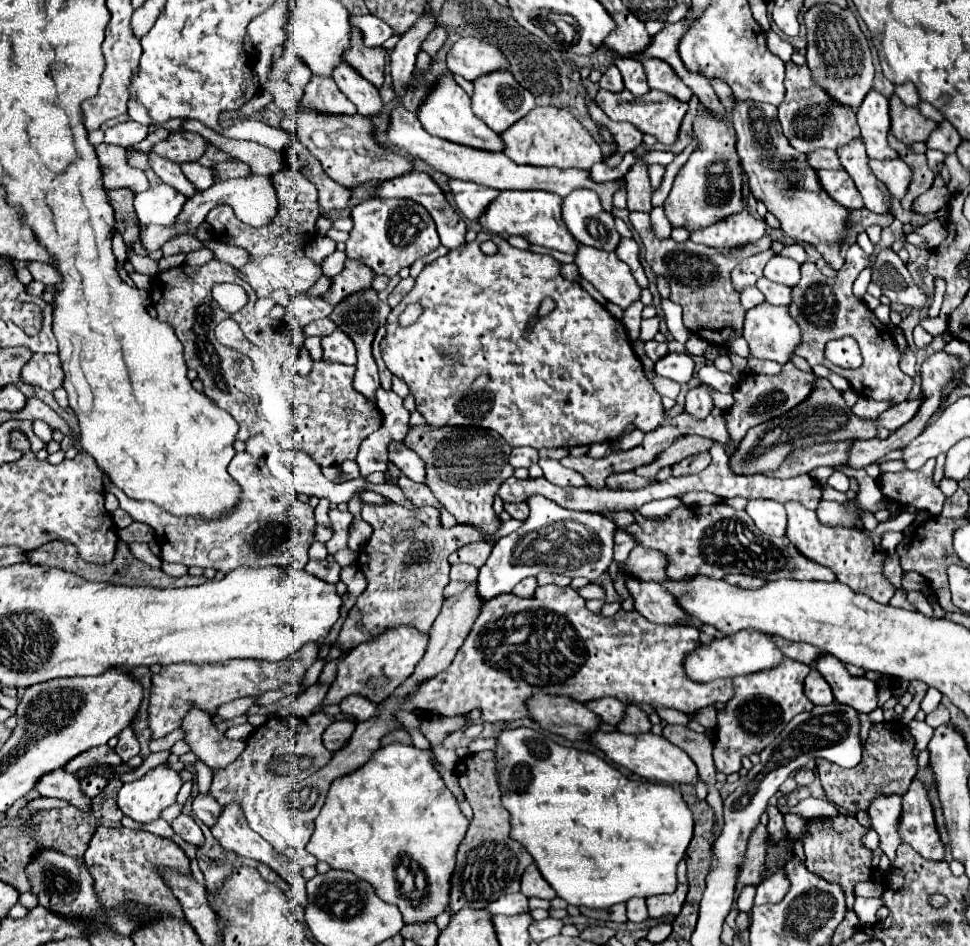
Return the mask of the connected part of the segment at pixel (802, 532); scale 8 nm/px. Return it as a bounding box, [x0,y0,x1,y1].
[786,504,916,604]

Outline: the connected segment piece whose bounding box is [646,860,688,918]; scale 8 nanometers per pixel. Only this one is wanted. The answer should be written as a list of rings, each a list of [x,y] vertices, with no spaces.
[[[682,860],[678,864],[678,888],[670,896],[652,896],[646,900],[650,918],[662,918],[662,916],[678,916],[682,910],[682,904],[688,894],[688,878],[686,878],[686,862]]]

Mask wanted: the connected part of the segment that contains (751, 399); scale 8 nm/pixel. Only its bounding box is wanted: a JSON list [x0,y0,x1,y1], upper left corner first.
[724,362,818,446]

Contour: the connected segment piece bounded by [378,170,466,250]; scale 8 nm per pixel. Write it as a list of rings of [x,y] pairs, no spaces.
[[[410,172],[406,176],[400,176],[400,180],[390,180],[386,184],[380,184],[378,188],[378,196],[380,198],[410,198],[418,204],[422,204],[430,216],[434,218],[436,222],[436,228],[438,228],[438,234],[440,234],[440,240],[442,240],[442,246],[446,248],[458,248],[464,244],[464,234],[466,234],[466,224],[462,222],[462,216],[456,214],[450,206],[450,202],[446,200],[444,192],[440,190],[440,186],[432,180],[432,176],[428,176],[426,172]]]

